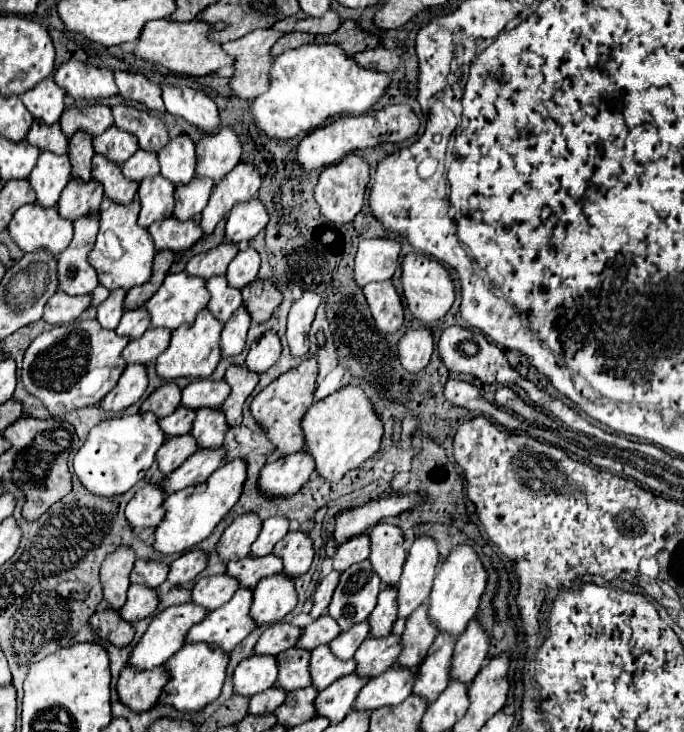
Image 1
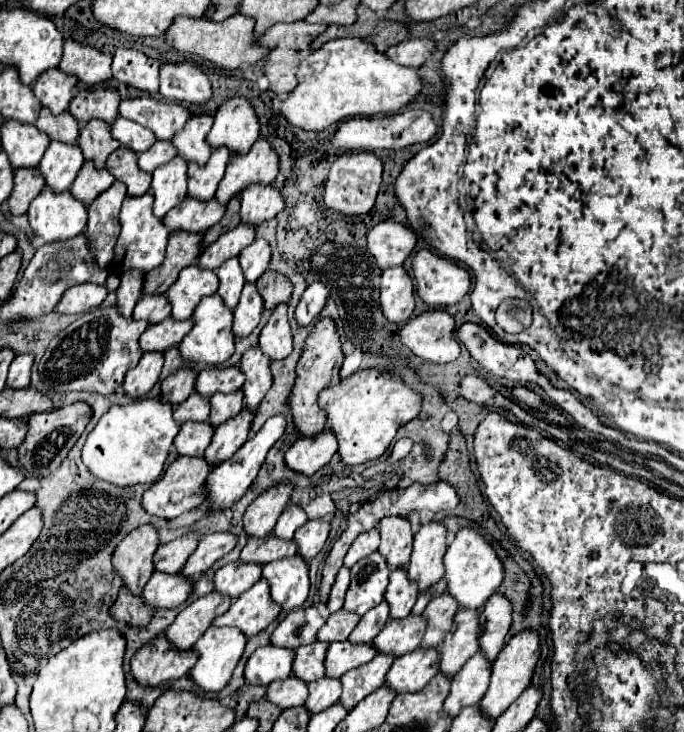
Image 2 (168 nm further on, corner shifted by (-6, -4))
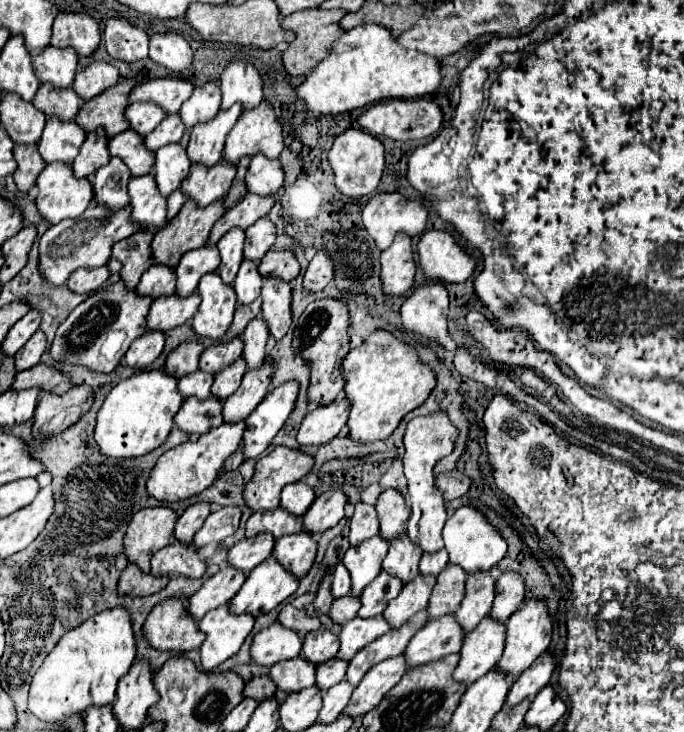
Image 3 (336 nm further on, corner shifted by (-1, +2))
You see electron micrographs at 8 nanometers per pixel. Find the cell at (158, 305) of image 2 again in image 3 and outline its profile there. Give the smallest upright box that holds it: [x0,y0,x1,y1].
[137,264,177,296]

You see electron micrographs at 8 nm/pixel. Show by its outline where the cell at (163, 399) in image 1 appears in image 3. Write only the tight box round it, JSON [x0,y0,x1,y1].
[165,342,203,376]

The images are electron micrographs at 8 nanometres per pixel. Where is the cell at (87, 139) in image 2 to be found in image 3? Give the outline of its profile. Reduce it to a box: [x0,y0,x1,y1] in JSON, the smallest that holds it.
[77,78,137,136]

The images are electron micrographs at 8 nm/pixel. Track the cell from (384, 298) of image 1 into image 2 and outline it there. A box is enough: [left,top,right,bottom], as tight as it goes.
[380,266,414,322]

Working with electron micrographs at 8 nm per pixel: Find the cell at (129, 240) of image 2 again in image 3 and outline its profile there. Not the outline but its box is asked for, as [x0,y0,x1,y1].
[129,174,167,226]

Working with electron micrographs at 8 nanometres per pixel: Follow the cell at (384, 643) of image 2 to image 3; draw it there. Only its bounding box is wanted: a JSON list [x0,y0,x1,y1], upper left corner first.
[383,574,435,628]

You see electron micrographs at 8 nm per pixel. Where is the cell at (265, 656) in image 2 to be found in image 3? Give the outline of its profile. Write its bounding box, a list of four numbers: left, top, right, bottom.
[251,622,303,666]

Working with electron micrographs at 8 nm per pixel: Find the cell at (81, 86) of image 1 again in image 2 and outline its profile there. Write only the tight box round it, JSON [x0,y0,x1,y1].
[60,40,112,86]

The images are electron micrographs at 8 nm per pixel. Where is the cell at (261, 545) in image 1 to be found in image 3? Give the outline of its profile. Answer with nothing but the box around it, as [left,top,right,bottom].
[281,480,315,516]

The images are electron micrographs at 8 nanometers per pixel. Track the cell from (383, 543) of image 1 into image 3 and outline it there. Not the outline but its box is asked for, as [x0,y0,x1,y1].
[375,490,409,538]

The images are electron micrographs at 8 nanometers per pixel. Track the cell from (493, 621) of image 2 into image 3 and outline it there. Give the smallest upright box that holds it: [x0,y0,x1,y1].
[491,572,525,622]

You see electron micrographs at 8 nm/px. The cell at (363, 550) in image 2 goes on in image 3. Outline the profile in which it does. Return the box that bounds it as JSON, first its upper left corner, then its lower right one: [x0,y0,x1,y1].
[349,502,379,544]

